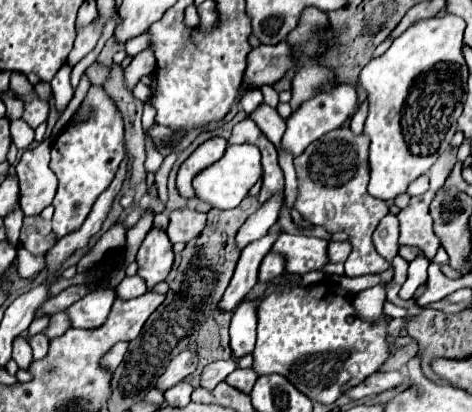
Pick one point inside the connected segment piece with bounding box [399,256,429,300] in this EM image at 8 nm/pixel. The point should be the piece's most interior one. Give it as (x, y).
(417, 275)

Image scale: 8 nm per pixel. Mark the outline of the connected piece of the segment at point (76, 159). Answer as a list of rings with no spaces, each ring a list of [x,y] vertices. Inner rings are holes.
[[[89,88],[83,106],[85,110],[93,110],[93,116],[87,122],[69,122],[63,134],[55,140],[51,150],[51,170],[59,180],[59,188],[53,200],[55,214],[53,214],[53,234],[55,240],[75,232],[81,228],[83,220],[87,218],[89,210],[93,208],[95,200],[101,192],[107,190],[111,184],[123,156],[123,118],[115,108],[113,100],[105,94],[103,88]]]

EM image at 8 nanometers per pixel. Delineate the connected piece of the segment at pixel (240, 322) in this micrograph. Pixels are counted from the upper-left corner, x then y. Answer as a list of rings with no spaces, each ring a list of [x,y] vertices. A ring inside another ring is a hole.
[[[243,302],[237,306],[231,320],[231,354],[233,358],[243,358],[255,348],[255,328],[257,328],[257,302]]]

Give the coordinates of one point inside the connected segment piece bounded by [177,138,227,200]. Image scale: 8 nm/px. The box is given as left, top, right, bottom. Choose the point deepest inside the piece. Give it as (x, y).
(209, 152)

